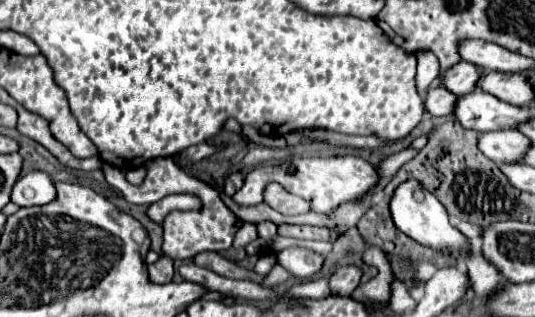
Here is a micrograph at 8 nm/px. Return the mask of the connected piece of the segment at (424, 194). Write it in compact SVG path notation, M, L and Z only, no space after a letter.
M407 179L405 183L401 183L395 189L393 199L389 203L389 209L391 209L391 217L393 217L395 225L411 239L417 239L419 243L429 245L437 251L451 251L453 255L459 255L469 249L467 237L449 223L445 207L417 179Z

